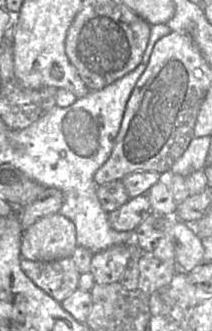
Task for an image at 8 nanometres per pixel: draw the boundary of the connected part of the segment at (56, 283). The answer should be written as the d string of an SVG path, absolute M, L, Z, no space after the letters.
M21 257L20 266L36 286L59 303L77 289L81 276L71 257L48 262Z

